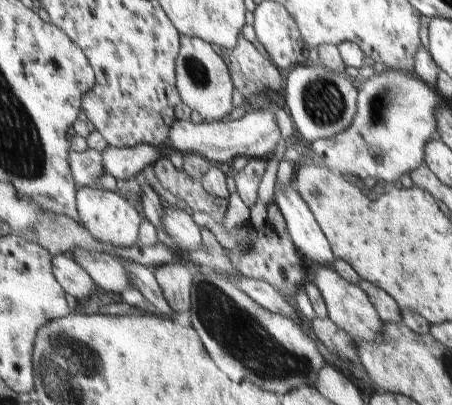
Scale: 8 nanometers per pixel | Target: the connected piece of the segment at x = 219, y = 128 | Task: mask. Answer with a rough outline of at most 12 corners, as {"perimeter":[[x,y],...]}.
{"perimeter":[[274,104],[234,121],[177,120],[168,147],[229,163],[270,159]]}

